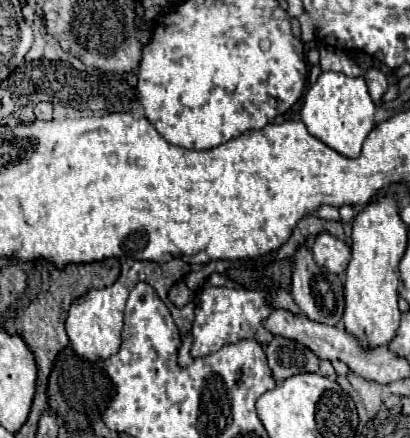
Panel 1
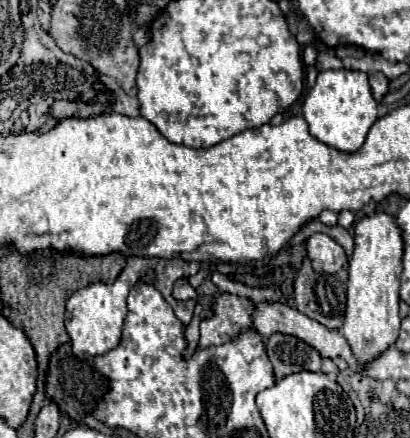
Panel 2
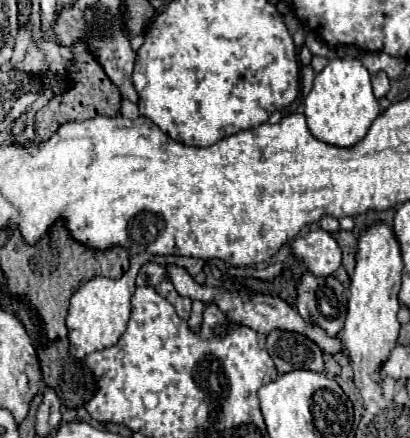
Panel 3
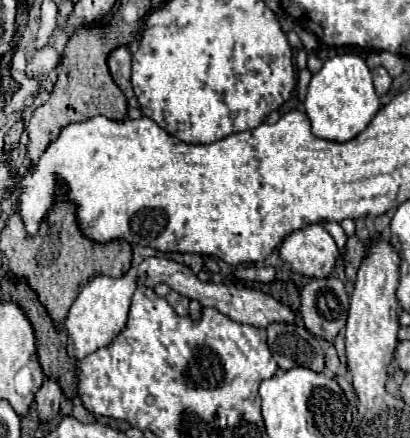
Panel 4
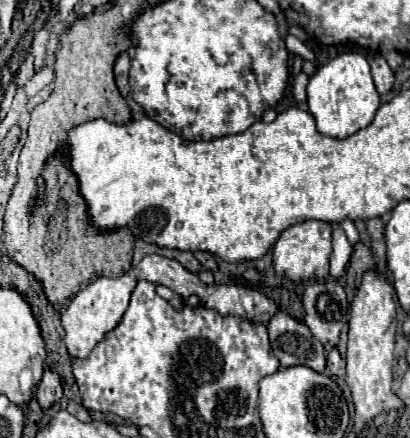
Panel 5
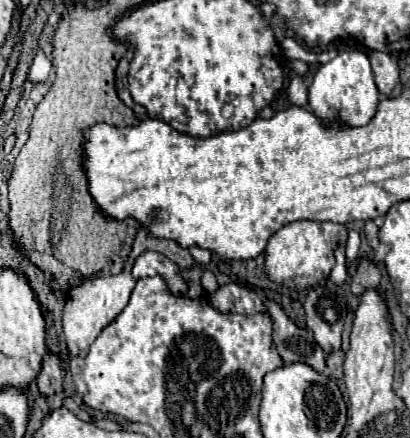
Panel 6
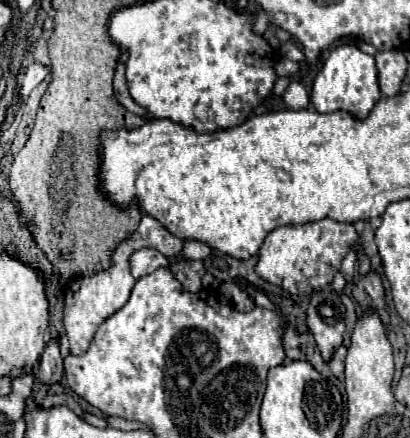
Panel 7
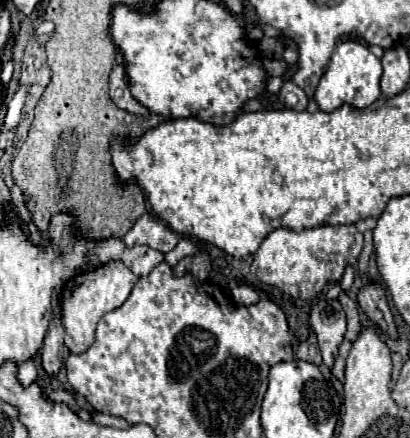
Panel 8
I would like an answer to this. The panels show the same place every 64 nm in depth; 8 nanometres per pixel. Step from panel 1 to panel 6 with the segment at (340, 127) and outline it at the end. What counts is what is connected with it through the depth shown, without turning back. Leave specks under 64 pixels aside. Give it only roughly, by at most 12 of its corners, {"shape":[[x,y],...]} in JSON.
{"shape":[[340,52],[308,88],[322,122],[364,126],[378,88],[364,52]]}

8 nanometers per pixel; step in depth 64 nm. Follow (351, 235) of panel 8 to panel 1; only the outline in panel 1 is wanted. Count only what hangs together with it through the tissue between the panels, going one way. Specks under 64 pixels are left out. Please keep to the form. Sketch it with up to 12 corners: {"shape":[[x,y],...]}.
{"shape":[[322,232],[312,244],[314,262],[332,274],[346,270],[346,242]]}

